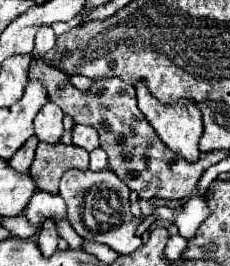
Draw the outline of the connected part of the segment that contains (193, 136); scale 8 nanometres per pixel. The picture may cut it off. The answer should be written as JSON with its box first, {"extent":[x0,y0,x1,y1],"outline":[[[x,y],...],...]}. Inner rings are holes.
{"extent":[135,83,203,163],"outline":[[[143,83],[135,85],[137,89],[137,101],[139,101],[139,109],[145,115],[145,119],[149,121],[149,125],[155,129],[155,133],[159,135],[159,139],[177,155],[181,155],[185,161],[195,163],[199,159],[199,139],[203,135],[203,117],[201,111],[195,107],[195,103],[181,99],[175,105],[163,105],[159,103],[153,95],[149,95],[149,91],[145,89]]]}

